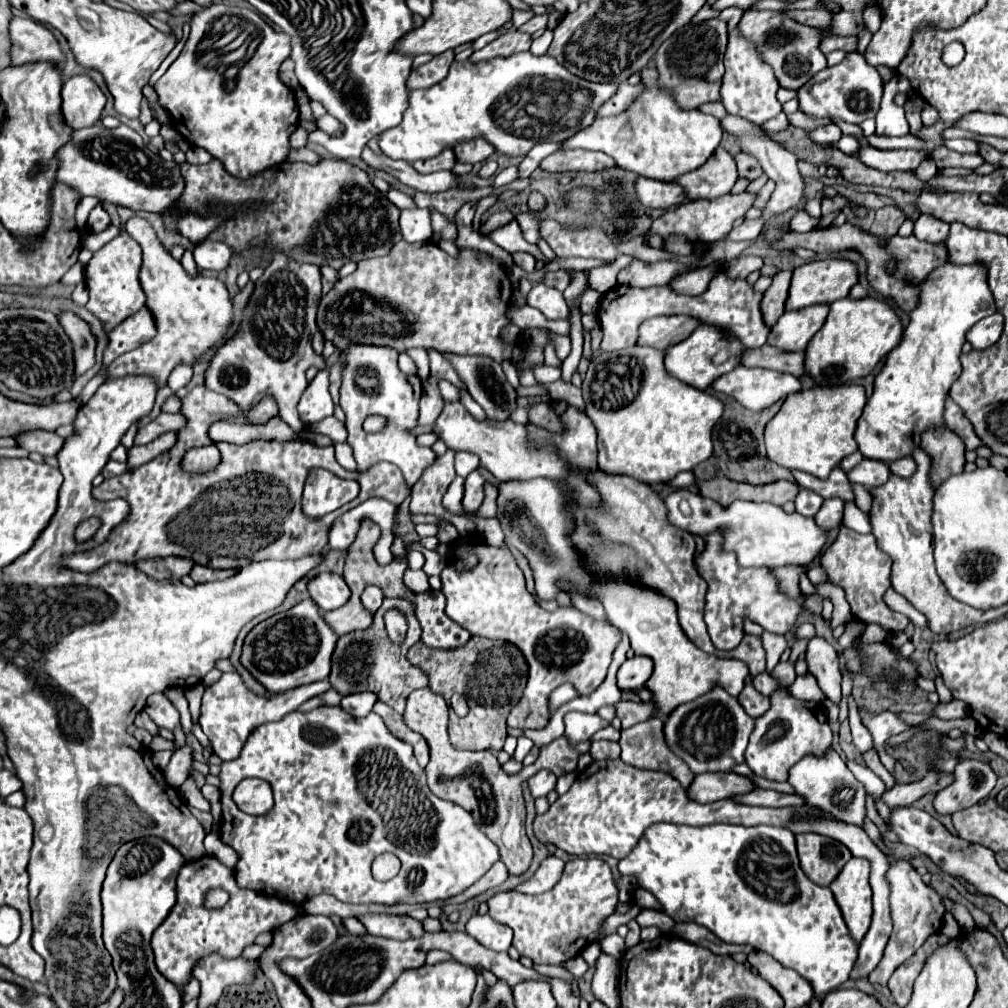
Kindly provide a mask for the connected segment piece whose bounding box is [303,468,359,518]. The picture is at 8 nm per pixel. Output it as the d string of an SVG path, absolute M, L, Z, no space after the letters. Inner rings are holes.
M315 468L305 482L303 514L309 518L321 518L351 502L357 492L357 482L351 484L351 480L347 482L347 486L327 486L327 472Z

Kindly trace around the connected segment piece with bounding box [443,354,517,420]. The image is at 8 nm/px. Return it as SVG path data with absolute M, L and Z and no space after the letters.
M443 354L445 360L451 362L451 366L457 370L459 380L465 384L469 394L475 398L475 402L485 410L487 418L491 420L507 420L509 414L517 408L515 406L515 388L505 380L505 374L501 370L501 364L495 362L489 356L459 356L459 354Z

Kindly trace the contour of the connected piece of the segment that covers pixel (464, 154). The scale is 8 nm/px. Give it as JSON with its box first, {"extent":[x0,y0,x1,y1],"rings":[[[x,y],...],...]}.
{"extent":[453,138,495,164],"rings":[[[475,138],[471,142],[461,142],[459,146],[453,148],[457,162],[469,162],[469,164],[477,164],[487,160],[495,150],[491,150],[491,146],[487,146],[487,142],[483,142],[483,138]]]}

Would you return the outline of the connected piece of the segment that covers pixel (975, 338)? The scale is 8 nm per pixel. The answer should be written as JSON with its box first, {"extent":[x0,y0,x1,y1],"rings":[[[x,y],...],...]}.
{"extent":[967,312,1004,350],"rings":[[[996,312],[991,316],[979,320],[969,332],[967,332],[967,342],[975,348],[975,350],[985,350],[991,344],[995,344],[995,340],[1000,338],[1003,331],[1004,317]]]}

